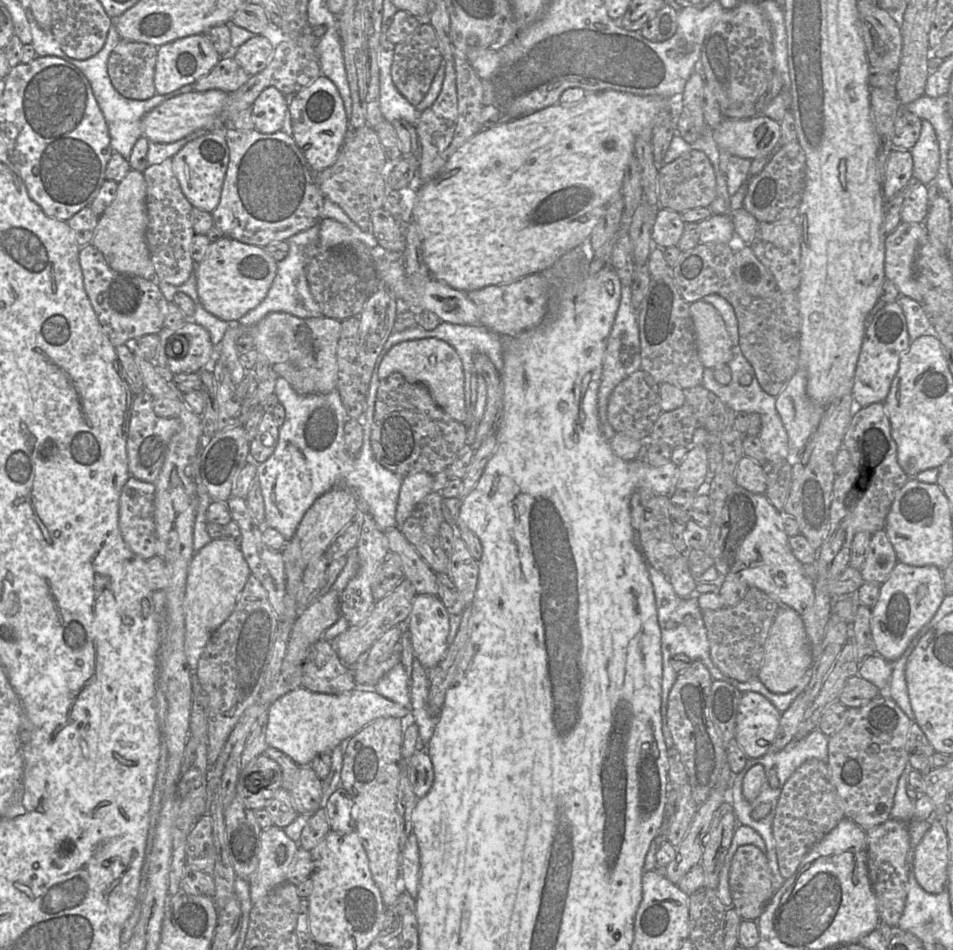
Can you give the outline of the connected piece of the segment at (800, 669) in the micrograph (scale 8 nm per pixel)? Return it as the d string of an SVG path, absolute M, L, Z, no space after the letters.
M780 605L765 643L765 654L758 678L771 692L787 693L797 686L812 664L812 648L802 615L787 605Z

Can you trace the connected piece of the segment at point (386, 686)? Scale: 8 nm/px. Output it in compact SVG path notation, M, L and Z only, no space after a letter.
M401 662L378 681L375 691L387 699L411 709L410 685Z

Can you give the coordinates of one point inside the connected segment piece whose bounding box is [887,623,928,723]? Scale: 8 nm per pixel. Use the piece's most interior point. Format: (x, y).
(897, 690)

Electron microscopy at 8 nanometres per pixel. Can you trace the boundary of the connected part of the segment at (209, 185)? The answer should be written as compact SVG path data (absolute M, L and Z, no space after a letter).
M211 132L190 141L172 158L172 169L180 188L189 203L211 213L219 204L222 186L229 162L226 132Z

